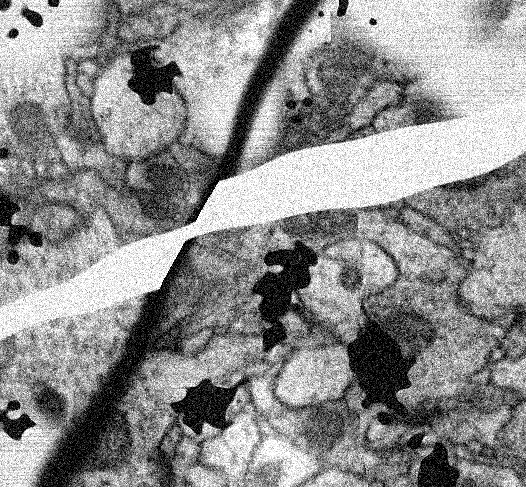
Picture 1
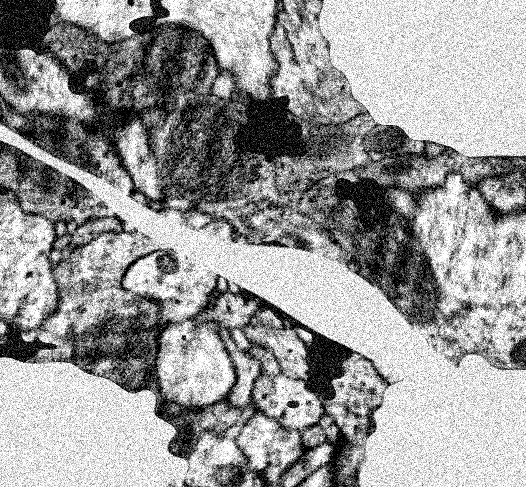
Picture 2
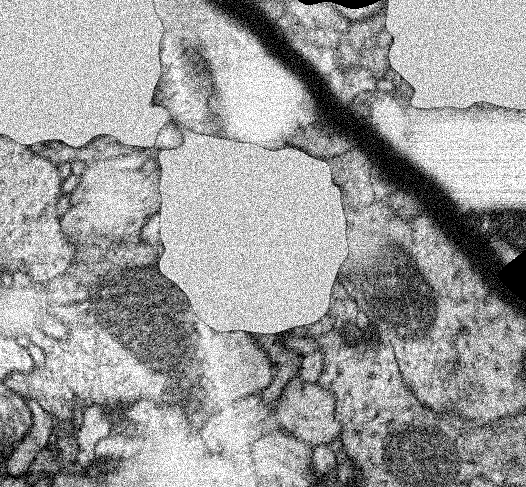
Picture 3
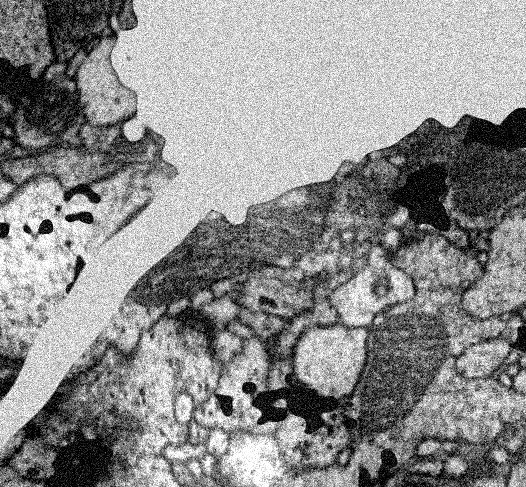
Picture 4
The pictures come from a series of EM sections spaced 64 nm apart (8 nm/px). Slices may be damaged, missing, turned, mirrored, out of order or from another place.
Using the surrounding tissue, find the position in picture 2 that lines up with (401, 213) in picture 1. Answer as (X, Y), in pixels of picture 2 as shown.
(118, 223)

